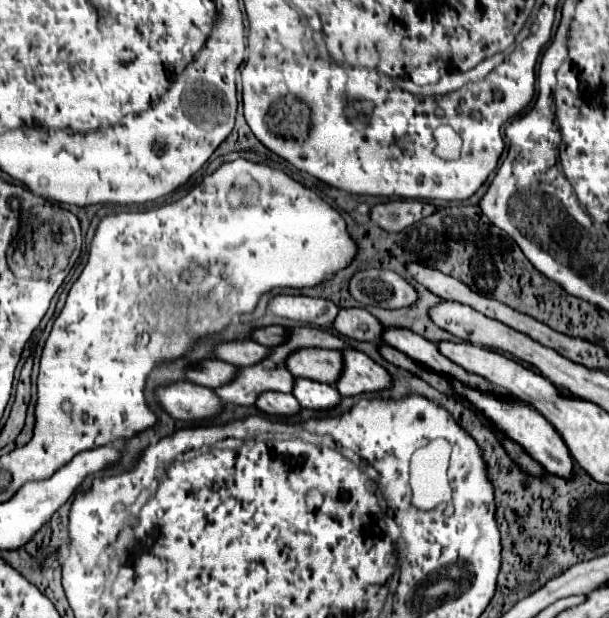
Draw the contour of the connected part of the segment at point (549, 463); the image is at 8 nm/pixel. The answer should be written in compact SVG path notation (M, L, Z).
M447 378L447 380L457 390L459 396L467 398L475 408L479 408L501 432L505 432L507 438L521 444L529 456L533 456L539 464L543 464L547 468L549 474L555 474L559 478L575 476L573 474L575 462L573 462L565 442L557 434L557 430L553 430L553 426L549 426L549 422L545 418L541 418L541 414L537 414L537 410L531 410L531 406L525 406L523 402L517 402L517 406L513 406L513 410L509 410L509 406L501 406L501 402L497 402L497 394L473 394L473 390L465 390L465 386L461 386L461 382L457 382L453 378Z

